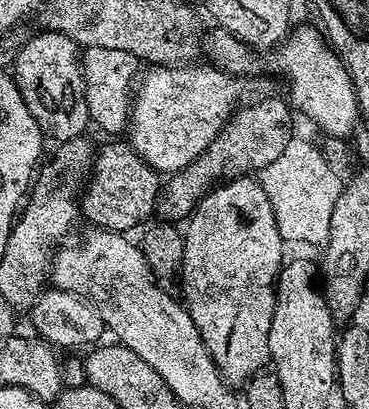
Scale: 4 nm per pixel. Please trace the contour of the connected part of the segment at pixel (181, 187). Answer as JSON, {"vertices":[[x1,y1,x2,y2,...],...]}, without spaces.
{"vertices":[[267,96,252,101,236,110,232,114,231,119,223,126,223,131,201,152,201,156,197,156,197,160,193,160,193,164,189,164,184,170,178,170,166,179,165,185,161,190,161,214,163,210,162,217,164,219,186,219,191,211,194,210,197,203,211,191,213,186,218,186,224,180,230,180,261,171,262,168,275,161,281,155,286,142,291,137,291,131,288,130,291,126,290,105,285,100,284,103,277,98,271,97]]}

